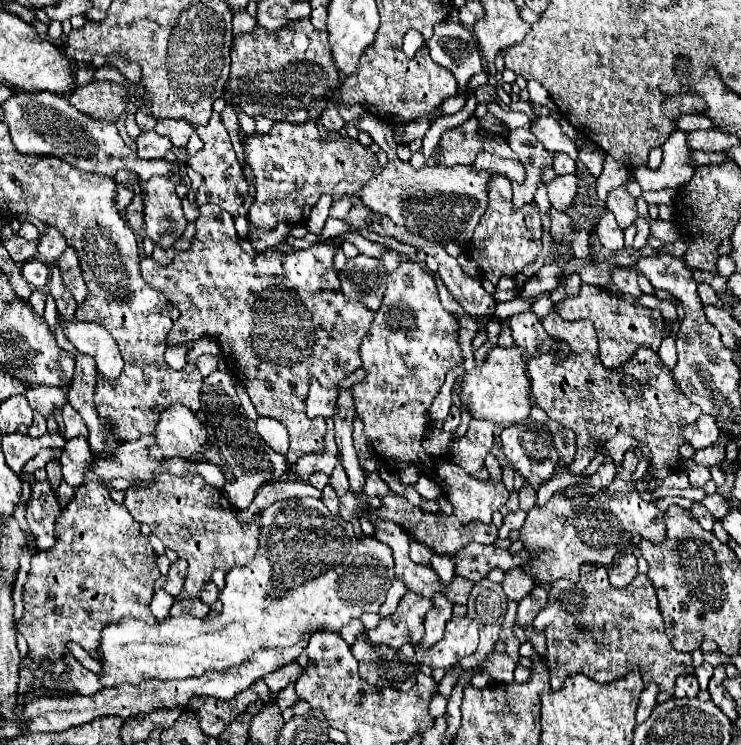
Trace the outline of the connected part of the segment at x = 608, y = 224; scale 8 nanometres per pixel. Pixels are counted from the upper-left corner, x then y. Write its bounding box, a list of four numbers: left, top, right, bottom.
[595,212,623,252]

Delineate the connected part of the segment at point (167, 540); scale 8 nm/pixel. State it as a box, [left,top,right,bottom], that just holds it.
[125,474,259,598]

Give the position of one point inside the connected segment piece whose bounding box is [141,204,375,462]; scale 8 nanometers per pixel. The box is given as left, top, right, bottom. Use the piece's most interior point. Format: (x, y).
(280, 318)

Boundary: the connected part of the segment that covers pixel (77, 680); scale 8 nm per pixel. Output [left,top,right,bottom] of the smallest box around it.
[63,650,101,696]

